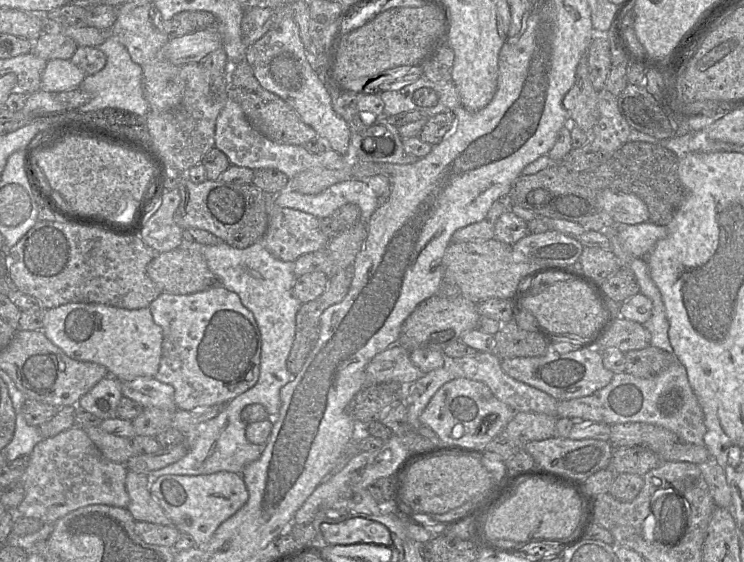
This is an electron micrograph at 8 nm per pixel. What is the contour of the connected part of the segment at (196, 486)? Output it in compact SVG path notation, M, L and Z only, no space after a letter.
M221 471L216 472L213 474L207 474L207 475L196 475L196 476L190 476L190 475L164 475L158 477L155 481L150 483L150 492L152 496L155 498L155 500L158 502L158 504L162 507L162 509L165 511L167 516L172 521L172 524L174 527L176 527L180 533L187 533L192 536L194 539L195 546L201 546L206 545L206 543L209 542L213 534L215 533L216 529L229 517L231 517L233 514L235 514L241 507L245 505L245 503L248 500L248 490L245 485L245 482L243 481L240 474L227 472L227 471Z

